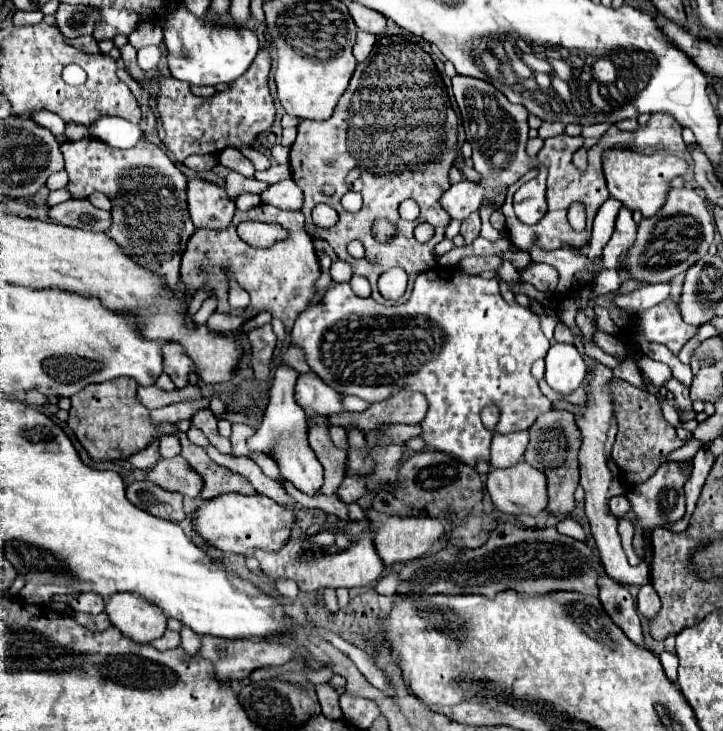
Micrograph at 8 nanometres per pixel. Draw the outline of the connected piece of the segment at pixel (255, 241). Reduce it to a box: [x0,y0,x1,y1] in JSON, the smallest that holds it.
[239,222,287,248]

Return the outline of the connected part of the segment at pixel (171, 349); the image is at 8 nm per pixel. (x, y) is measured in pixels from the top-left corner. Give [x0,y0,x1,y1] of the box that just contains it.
[163,344,193,388]

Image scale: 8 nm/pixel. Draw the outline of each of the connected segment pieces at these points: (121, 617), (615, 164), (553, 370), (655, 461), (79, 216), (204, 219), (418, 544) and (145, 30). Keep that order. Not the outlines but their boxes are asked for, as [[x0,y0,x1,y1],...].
[[105,592,168,644],[603,148,687,218],[545,344,587,394],[611,378,684,486],[49,200,111,230],[187,178,235,230],[367,508,445,566],[129,24,161,50]]

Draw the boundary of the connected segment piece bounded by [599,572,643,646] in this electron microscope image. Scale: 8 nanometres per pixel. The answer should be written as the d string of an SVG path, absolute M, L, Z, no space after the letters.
M605 572L599 574L599 590L599 600L611 620L627 634L629 640L643 646L643 628L629 590L623 584L611 580Z

